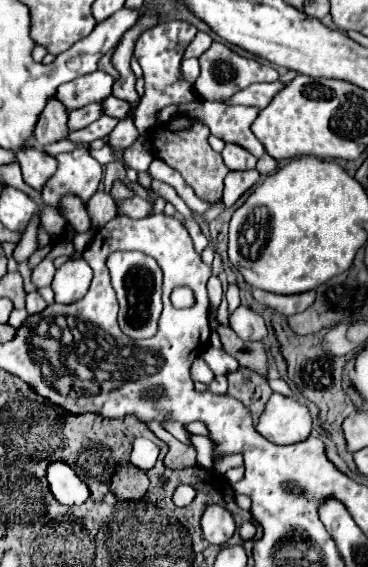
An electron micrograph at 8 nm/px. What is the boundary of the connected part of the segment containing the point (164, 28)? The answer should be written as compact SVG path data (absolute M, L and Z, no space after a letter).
M168 20L160 22L156 28L150 28L144 32L144 36L138 38L134 56L140 62L144 70L144 80L146 80L146 92L138 104L138 108L132 114L132 120L138 128L140 134L146 134L152 126L156 126L156 114L168 104L182 104L182 102L192 102L196 98L194 88L182 78L180 72L180 60L184 54L184 48L194 40L196 36L196 26L186 22L186 20Z

